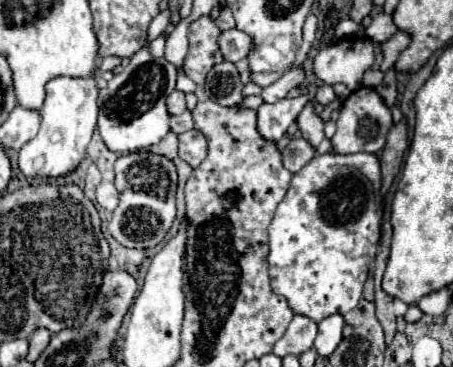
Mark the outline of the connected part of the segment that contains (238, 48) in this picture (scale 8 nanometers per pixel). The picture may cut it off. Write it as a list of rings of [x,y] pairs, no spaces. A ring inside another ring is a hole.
[[[231,28],[231,30],[225,30],[223,34],[219,34],[217,44],[221,48],[223,58],[229,62],[239,62],[251,50],[251,38],[237,28]]]

